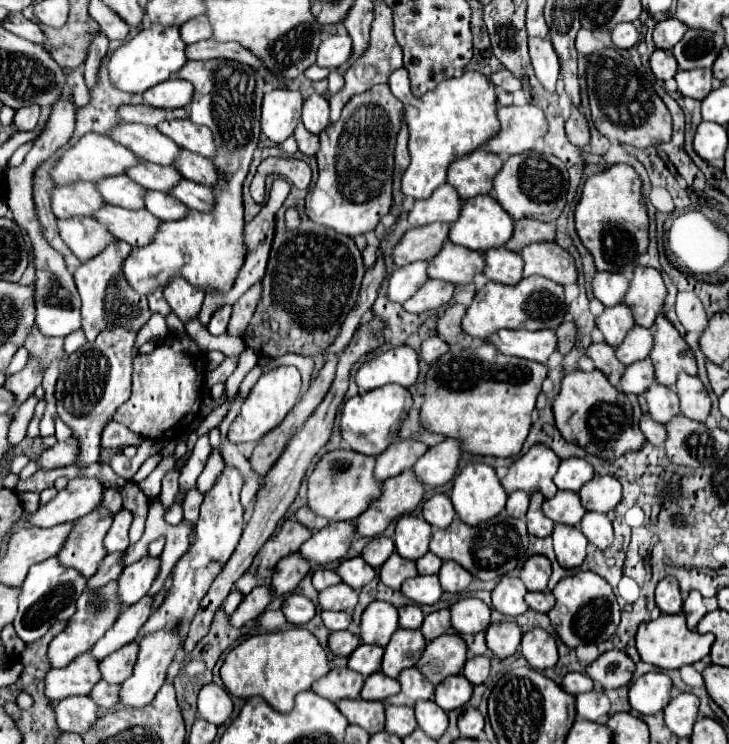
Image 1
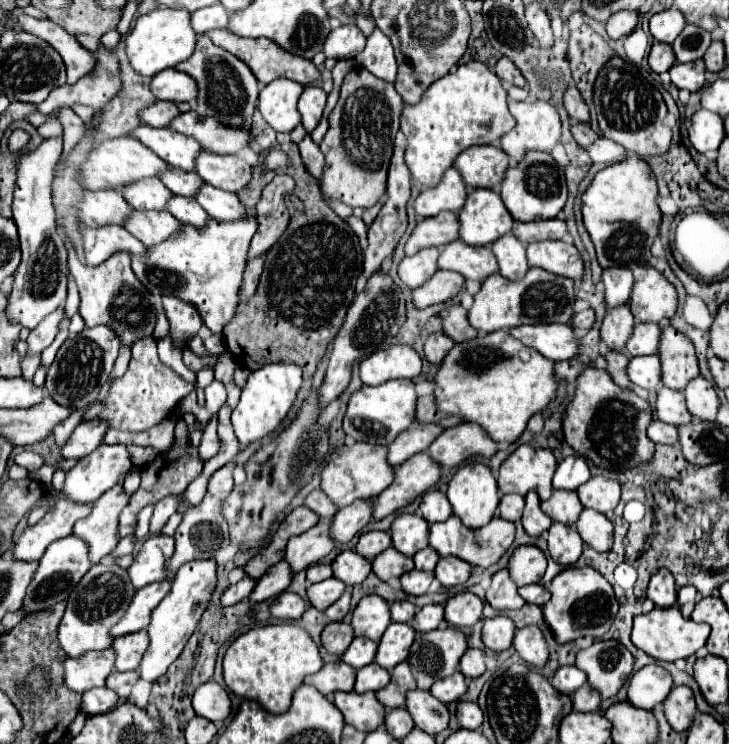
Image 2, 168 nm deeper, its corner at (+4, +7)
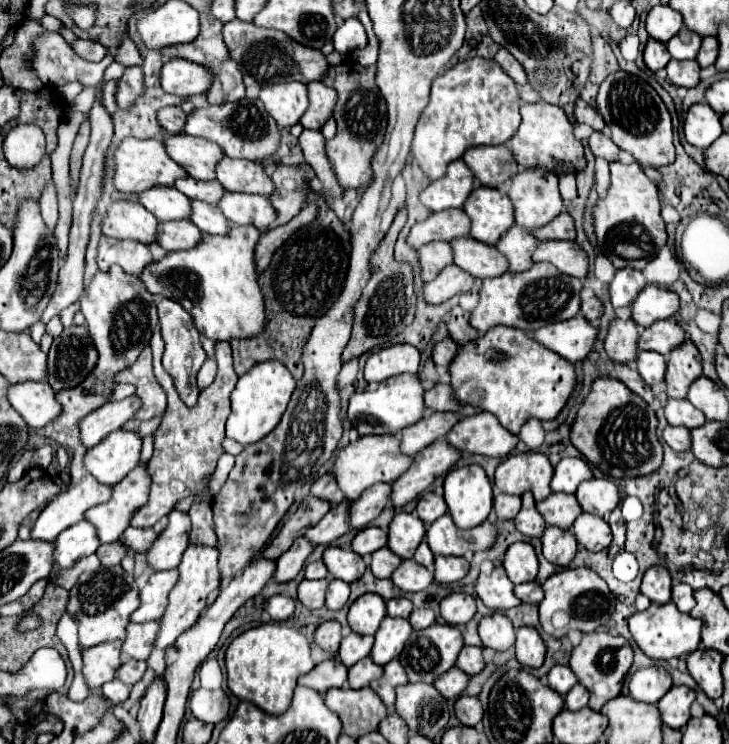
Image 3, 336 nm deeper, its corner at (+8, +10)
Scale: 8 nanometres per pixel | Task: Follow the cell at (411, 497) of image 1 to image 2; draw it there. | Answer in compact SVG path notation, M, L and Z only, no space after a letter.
M418 453L394 469L394 481L374 497L374 519L380 521L390 513L410 505L418 495L426 493L440 479L440 465L428 453Z

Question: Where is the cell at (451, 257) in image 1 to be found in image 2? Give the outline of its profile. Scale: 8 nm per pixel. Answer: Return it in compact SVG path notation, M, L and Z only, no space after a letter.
M452 241L440 249L438 267L462 273L464 279L484 281L498 271L498 263L490 247L472 247L464 241Z

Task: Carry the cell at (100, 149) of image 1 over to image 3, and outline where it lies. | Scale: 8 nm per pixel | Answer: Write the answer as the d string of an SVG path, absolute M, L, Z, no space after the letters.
M126 138L116 154L114 154L114 162L116 162L116 174L114 174L114 186L120 192L134 192L140 194L148 188L154 186L174 186L174 182L178 178L186 178L188 172L174 162L168 152L164 150L164 142L162 140L136 140L136 138Z

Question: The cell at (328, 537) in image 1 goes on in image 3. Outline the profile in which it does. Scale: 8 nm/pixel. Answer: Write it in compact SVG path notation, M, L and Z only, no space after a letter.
M384 482L368 488L358 500L350 504L350 526L360 530L368 526L372 520L376 520L380 512L388 506L390 492L392 492L392 486Z

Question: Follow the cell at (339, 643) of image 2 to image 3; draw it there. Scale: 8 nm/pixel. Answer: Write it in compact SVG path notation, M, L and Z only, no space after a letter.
M336 620L320 624L314 632L314 642L330 656L336 656L340 640L342 640L342 634L340 634L340 624Z

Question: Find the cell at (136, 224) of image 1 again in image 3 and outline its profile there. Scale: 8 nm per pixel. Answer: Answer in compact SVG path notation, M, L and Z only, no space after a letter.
M190 220L158 224L158 244L168 252L190 250L192 246L200 244L200 238L204 238L204 232Z

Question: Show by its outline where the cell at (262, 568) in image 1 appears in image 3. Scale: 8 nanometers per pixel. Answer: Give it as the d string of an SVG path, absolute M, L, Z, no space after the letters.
M306 496L302 500L302 504L298 506L298 510L284 522L284 526L280 528L280 532L272 538L272 542L266 546L264 550L264 558L280 558L280 554L284 554L292 542L302 536L310 526L314 526L318 520L322 520L322 516L332 508L330 502L324 502L316 496Z

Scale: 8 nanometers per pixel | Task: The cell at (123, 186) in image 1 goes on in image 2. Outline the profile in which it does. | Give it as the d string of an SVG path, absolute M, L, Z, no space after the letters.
M158 177L134 181L132 185L126 185L124 189L120 189L120 193L132 209L144 209L144 211L164 209L166 201L172 197L170 189L166 189Z

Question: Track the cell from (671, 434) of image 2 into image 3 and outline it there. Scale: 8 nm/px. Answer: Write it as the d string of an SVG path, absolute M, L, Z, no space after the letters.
M668 426L662 434L664 442L672 448L672 450L690 450L690 430L682 428L682 426Z

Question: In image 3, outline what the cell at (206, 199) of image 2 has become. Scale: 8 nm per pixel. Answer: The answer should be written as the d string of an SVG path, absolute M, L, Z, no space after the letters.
M226 192L220 200L220 210L234 224L252 224L260 232L266 232L276 220L276 210L270 206L270 200L256 194Z

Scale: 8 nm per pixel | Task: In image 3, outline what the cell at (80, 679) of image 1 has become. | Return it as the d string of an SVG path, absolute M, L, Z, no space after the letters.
M104 642L100 646L92 646L84 650L82 660L84 660L84 678L92 690L100 688L104 682L114 680L116 670L120 668L120 642Z

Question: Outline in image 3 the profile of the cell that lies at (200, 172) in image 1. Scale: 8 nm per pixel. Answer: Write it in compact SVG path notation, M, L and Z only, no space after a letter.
M224 158L218 164L216 174L218 182L230 192L260 194L260 196L270 196L274 192L274 182L264 172L260 162Z

